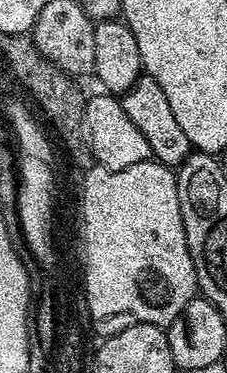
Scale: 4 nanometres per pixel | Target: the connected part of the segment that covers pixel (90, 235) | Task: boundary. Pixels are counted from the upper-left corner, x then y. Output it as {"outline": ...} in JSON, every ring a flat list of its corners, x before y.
{"outline":[[158,161,129,165,129,169,117,169,116,171,110,171,108,167,93,165,84,178,82,201,85,221,82,279,84,293,87,295,88,317,91,320,94,334,99,334,99,337,116,335,133,325,141,325,142,323,152,323,155,327,166,328,178,317,181,309,185,309,185,305,189,305,189,301,196,298,199,285,193,265,193,257,189,253,189,245,185,237,185,225,181,217,181,201,177,201,175,171]]}

